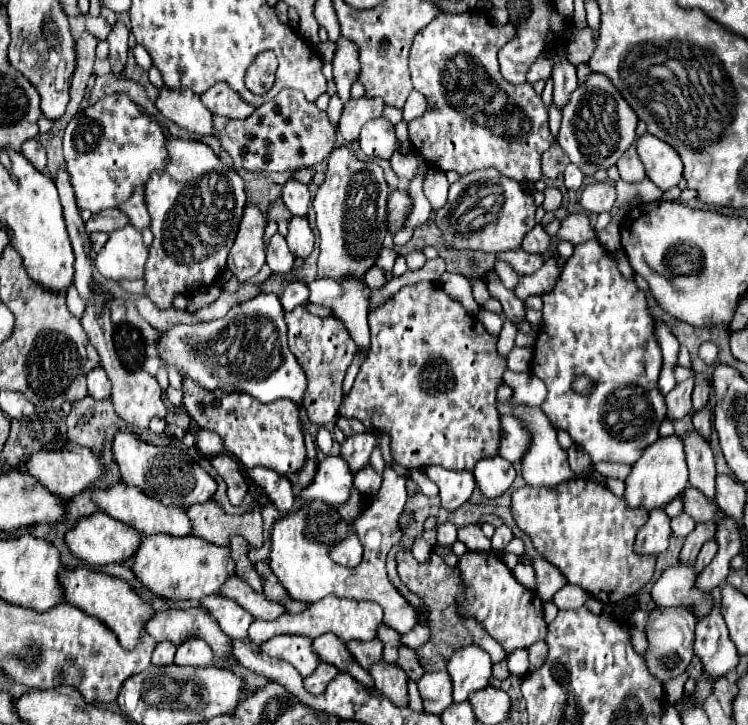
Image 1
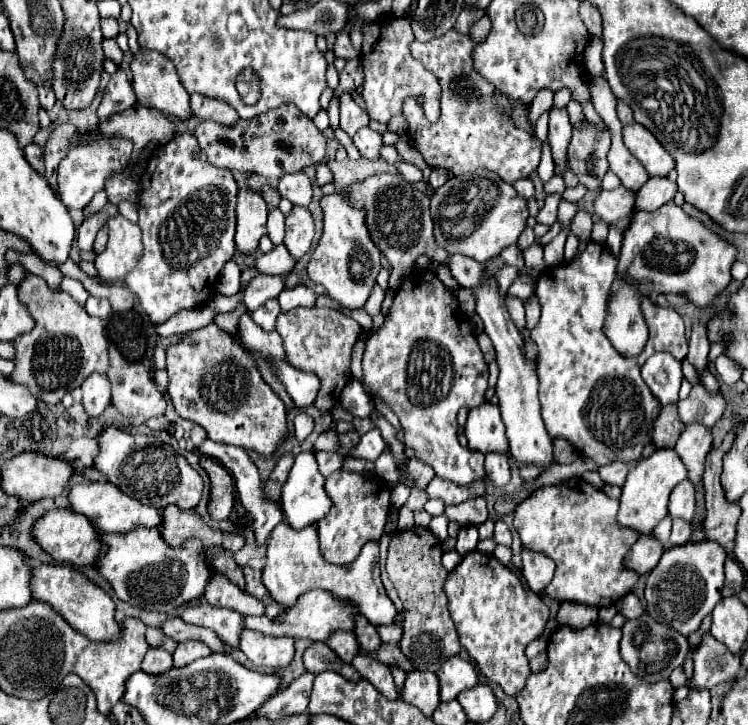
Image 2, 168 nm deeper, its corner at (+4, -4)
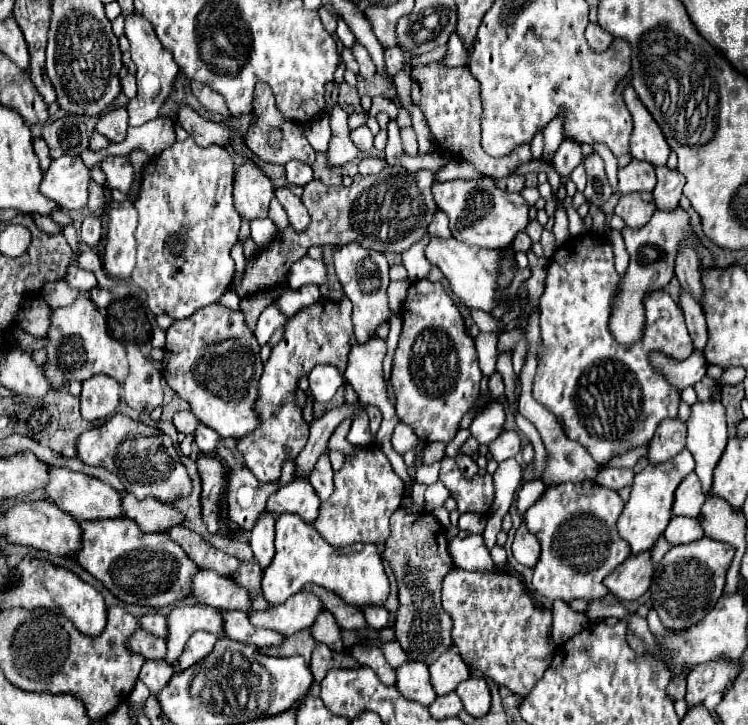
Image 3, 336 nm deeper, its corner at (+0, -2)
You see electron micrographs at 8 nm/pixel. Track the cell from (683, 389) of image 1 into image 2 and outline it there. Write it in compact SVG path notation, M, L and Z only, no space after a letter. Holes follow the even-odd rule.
M671 403L671 405L665 405L655 421L655 427L653 427L653 443L661 449L661 447L675 447L679 435L683 433L685 425L681 423L679 419L679 413L677 413L677 405Z

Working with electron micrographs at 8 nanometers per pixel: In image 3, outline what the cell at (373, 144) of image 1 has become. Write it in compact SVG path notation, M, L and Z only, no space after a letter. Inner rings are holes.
M367 125L357 127L357 129L351 129L349 131L349 137L351 137L351 141L355 143L355 147L359 151L369 151L373 147L373 133L369 131Z

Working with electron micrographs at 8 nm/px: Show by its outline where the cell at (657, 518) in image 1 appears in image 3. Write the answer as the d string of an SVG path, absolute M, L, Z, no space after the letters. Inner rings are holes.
M639 553L627 557L627 561L619 565L619 569L615 569L603 579L603 585L619 601L635 601L649 589L651 575L653 575L651 555Z

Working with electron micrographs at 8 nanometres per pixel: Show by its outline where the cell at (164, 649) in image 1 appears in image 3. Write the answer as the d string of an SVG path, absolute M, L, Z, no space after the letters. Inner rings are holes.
M145 661L139 679L151 689L153 695L157 695L169 683L171 675L173 675L173 667L167 665L165 661Z

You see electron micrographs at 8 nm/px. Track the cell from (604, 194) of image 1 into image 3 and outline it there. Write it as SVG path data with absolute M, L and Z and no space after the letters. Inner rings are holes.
M627 193L615 207L615 215L619 215L631 229L643 227L651 219L653 211L655 211L655 201L651 193Z

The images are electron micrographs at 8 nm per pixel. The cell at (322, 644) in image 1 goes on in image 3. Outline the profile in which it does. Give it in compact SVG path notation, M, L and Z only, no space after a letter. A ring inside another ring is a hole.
M323 643L315 645L309 663L311 663L311 671L315 673L317 683L321 683L325 679L327 671L333 669L333 667L349 667L349 669L359 667L359 663L349 653L335 653Z

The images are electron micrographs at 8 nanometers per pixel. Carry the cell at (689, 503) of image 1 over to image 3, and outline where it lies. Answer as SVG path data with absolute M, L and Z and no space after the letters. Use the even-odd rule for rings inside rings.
M689 473L677 487L675 491L675 501L673 501L673 515L683 515L683 517L699 517L701 507L705 503L705 493L701 489L699 477L695 473Z

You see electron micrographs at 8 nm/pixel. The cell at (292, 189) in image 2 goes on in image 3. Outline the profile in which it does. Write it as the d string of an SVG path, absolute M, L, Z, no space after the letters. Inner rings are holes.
M289 161L285 165L287 169L287 185L299 185L299 187L305 187L307 181L313 179L313 171L311 171L311 165L303 163L303 161Z

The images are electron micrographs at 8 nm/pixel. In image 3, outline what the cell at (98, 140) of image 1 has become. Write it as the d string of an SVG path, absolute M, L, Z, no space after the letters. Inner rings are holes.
M63 155L53 159L43 173L41 193L57 203L59 209L83 209L87 205L89 169L79 157Z

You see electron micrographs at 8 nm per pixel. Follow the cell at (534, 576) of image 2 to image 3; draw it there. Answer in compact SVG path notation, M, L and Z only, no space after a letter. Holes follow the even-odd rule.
M525 523L519 525L511 549L513 549L513 557L515 557L521 565L527 565L527 567L533 567L535 561L539 559L539 553L541 553L539 541L529 533L529 529L527 529Z

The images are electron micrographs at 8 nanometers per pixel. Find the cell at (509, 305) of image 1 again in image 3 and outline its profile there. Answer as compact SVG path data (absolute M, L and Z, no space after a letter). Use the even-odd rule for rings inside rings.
M437 209L437 213L435 213L435 217L433 217L433 221L431 221L431 225L429 225L429 233L431 235L439 235L439 237L451 237L451 231L449 231L449 217L441 211L441 209Z

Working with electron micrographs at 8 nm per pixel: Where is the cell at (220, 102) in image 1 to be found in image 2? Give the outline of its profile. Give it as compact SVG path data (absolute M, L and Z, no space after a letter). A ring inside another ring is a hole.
M191 95L191 109L195 113L195 117L199 119L211 119L211 121L217 121L221 125L227 125L231 127L233 123L239 121L239 115L237 111L223 103L221 99L213 99L213 97L207 97L207 95Z

